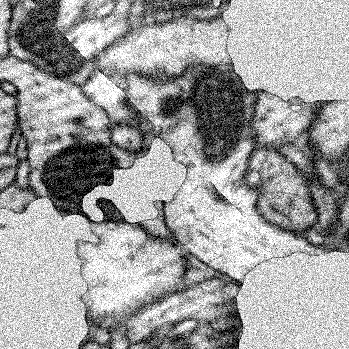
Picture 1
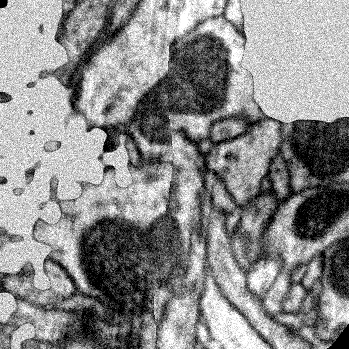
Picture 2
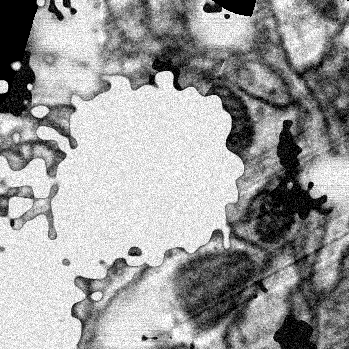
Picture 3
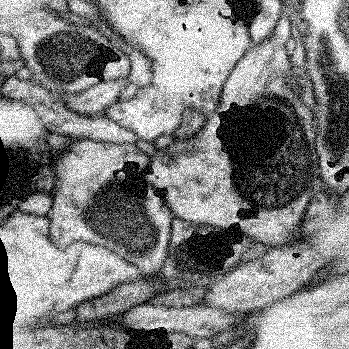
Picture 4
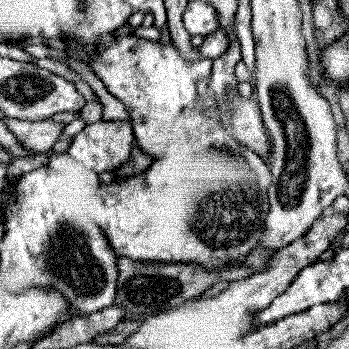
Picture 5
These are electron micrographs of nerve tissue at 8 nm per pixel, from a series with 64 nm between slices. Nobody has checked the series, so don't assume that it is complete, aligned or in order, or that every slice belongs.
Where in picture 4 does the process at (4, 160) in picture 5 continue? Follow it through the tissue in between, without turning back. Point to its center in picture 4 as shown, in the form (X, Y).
(47, 183)

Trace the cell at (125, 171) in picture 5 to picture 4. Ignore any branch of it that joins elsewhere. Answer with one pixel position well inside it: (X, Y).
(193, 119)

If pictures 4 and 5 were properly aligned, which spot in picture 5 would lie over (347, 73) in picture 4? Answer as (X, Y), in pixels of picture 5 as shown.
(307, 123)

